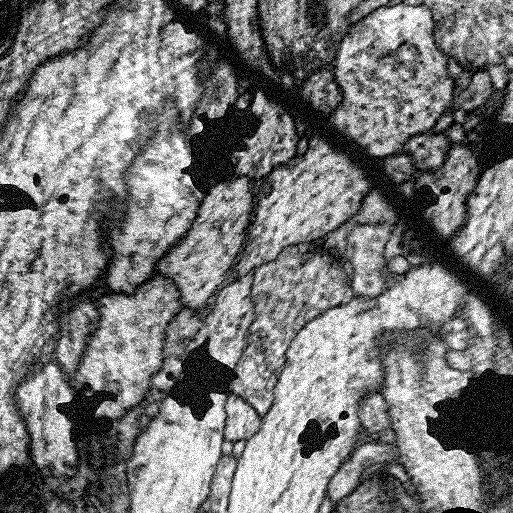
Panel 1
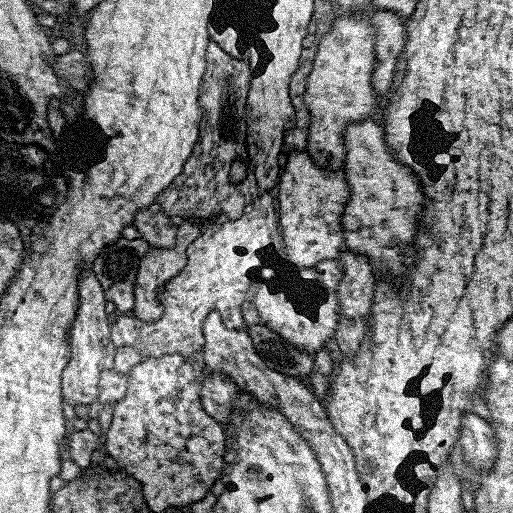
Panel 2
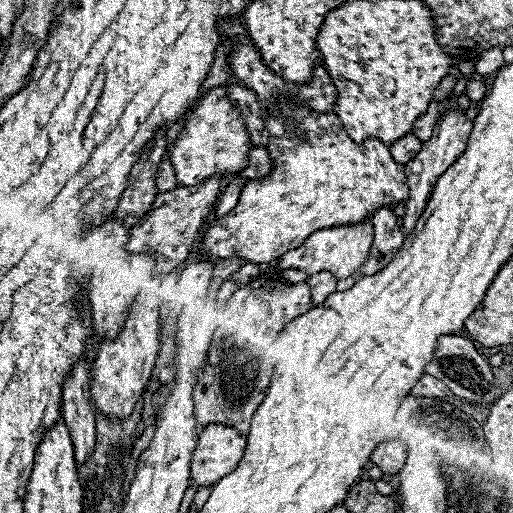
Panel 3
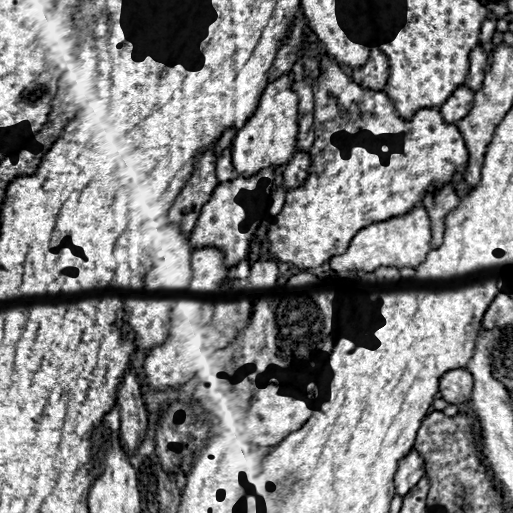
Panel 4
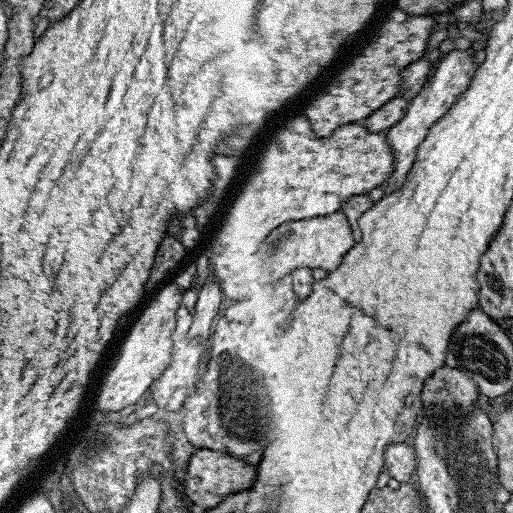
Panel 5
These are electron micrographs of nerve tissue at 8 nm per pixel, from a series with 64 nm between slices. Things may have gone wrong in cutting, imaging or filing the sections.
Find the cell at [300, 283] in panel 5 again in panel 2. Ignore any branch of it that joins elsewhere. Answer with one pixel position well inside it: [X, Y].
[155, 227]

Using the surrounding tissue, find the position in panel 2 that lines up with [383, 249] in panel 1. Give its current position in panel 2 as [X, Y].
[145, 240]

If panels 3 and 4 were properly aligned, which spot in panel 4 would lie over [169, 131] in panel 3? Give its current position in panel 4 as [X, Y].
[229, 127]

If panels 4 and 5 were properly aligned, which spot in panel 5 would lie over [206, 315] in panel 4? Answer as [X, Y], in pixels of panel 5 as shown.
[157, 379]

